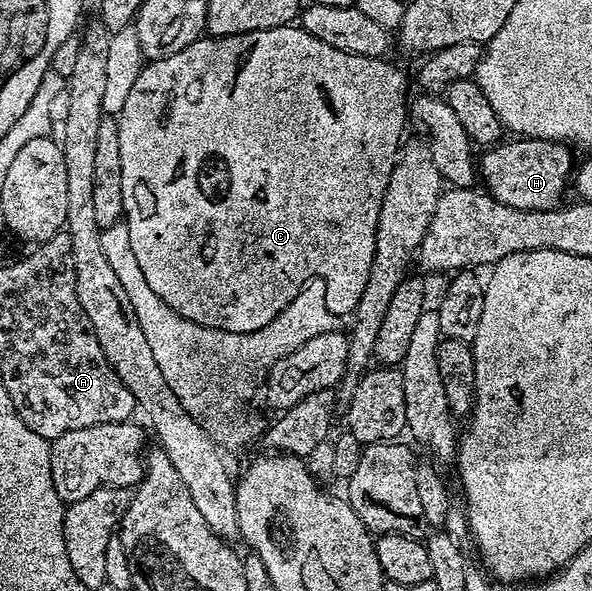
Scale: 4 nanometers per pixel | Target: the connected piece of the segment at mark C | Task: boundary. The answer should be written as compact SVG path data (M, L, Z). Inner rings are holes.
M295 23L228 37L204 35L185 47L185 51L177 51L177 55L147 61L141 75L137 75L137 83L133 83L129 90L125 107L121 107L117 120L121 139L123 215L129 227L133 252L137 254L137 264L141 266L149 287L153 287L153 291L157 291L177 315L221 331L248 333L265 327L265 323L293 303L295 296L303 290L303 284L311 277L324 278L330 292L339 296L347 315L354 314L361 291L365 291L369 283L381 203L401 153L407 117L409 121L407 77L391 59L337 51L337 47L321 43L321 39L309 35L309 31Z

